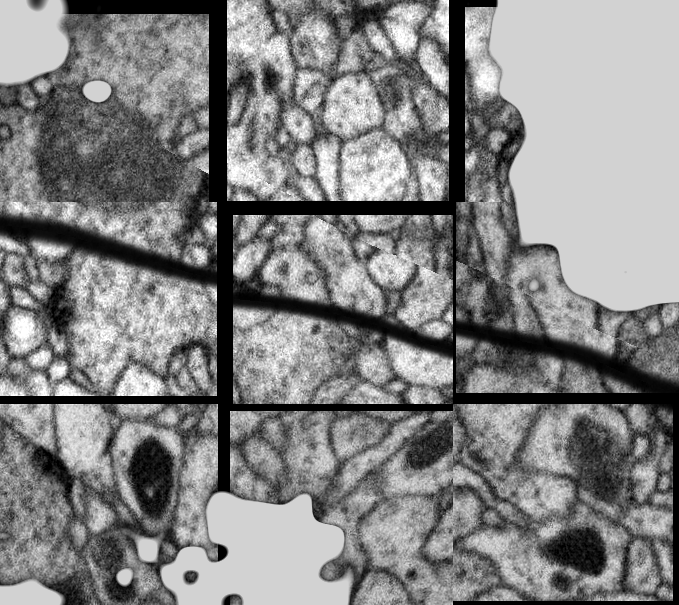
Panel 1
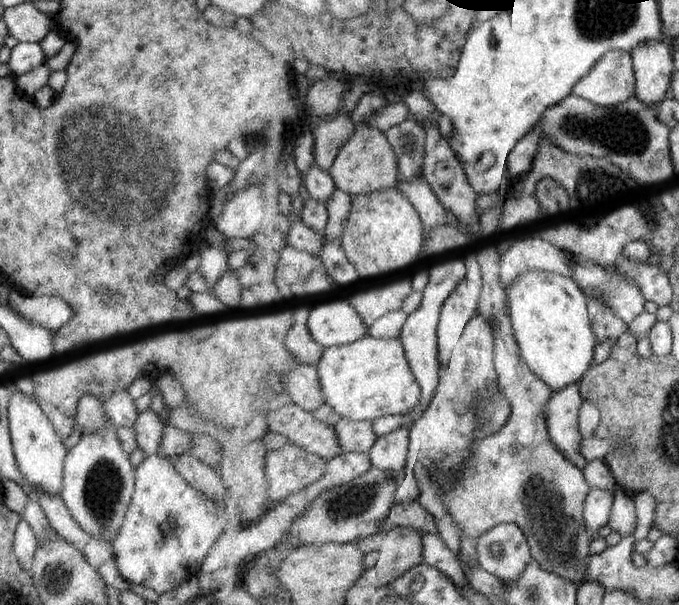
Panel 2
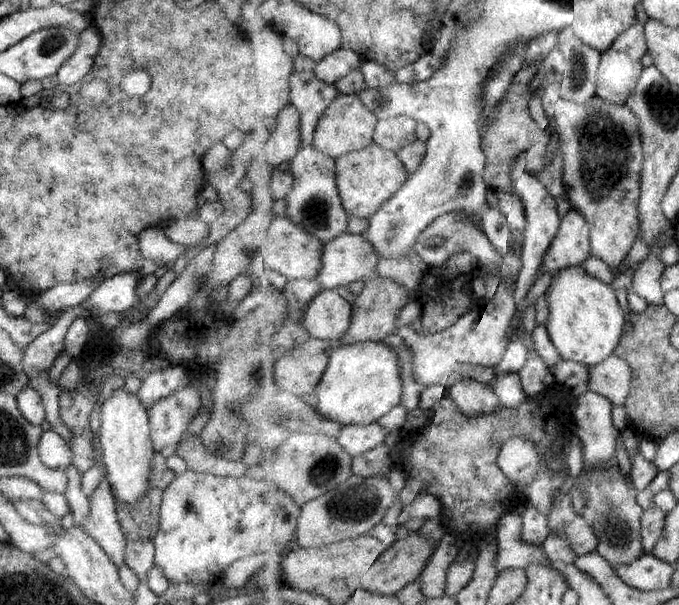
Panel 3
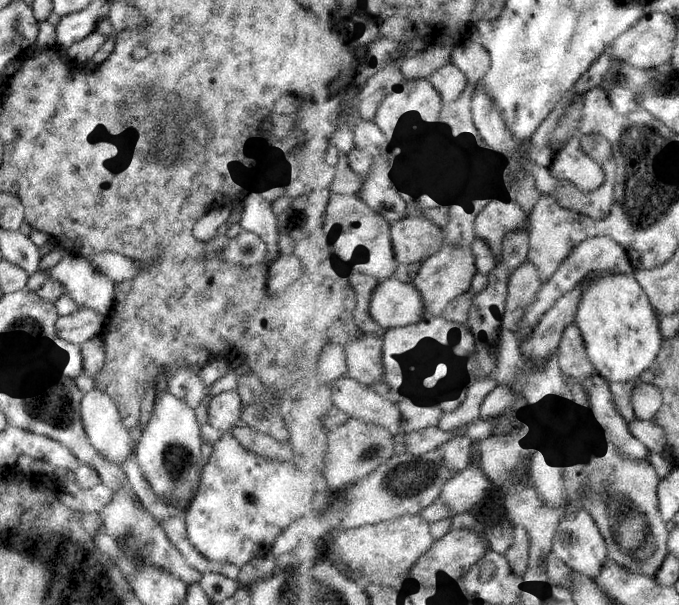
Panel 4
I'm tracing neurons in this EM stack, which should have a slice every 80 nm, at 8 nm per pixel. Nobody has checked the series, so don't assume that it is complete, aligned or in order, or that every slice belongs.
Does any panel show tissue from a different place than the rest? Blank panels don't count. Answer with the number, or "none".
none

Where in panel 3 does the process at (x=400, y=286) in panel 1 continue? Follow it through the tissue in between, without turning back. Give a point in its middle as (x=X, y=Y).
(x=352, y=257)

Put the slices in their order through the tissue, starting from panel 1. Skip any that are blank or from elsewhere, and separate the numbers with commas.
1, 2, 4, 3

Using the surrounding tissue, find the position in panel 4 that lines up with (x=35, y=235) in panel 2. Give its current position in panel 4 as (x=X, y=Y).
(x=84, y=196)

